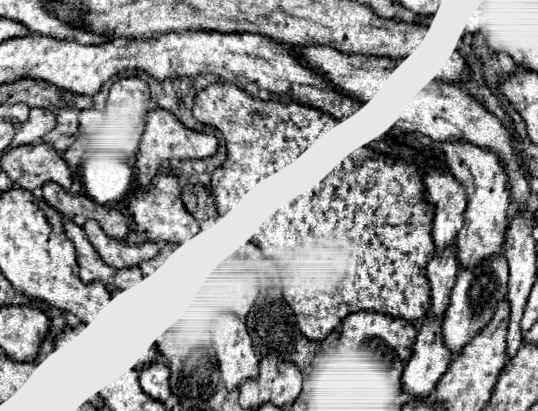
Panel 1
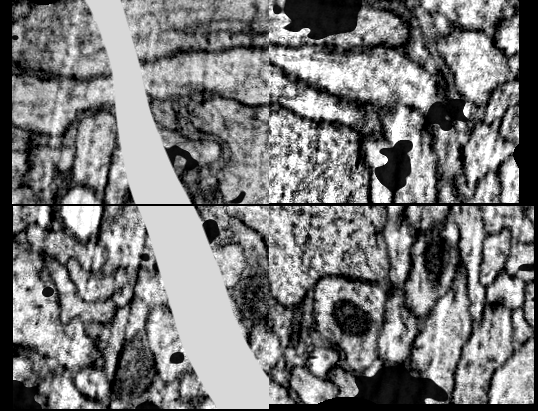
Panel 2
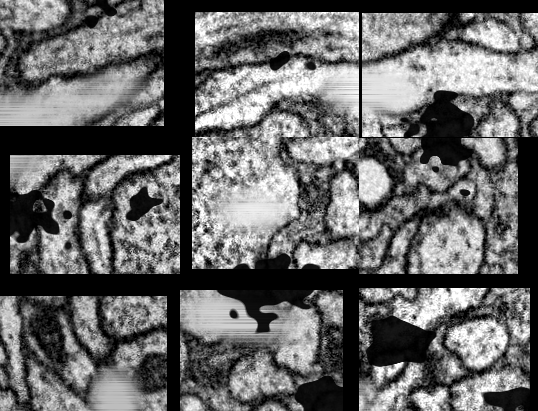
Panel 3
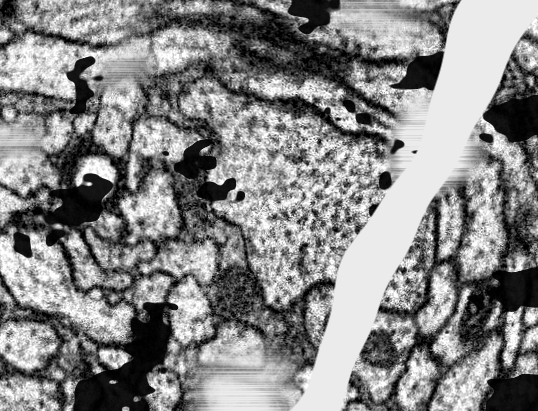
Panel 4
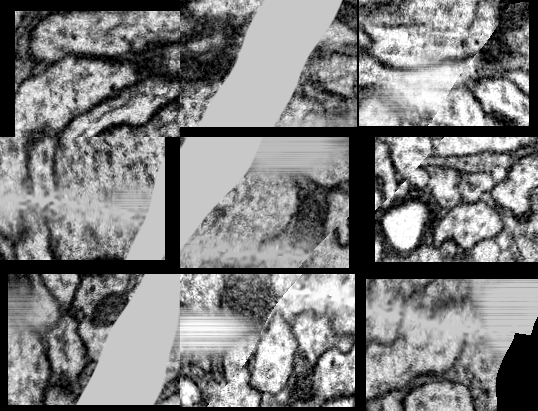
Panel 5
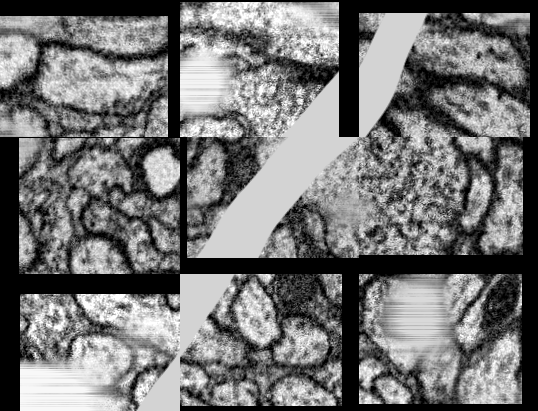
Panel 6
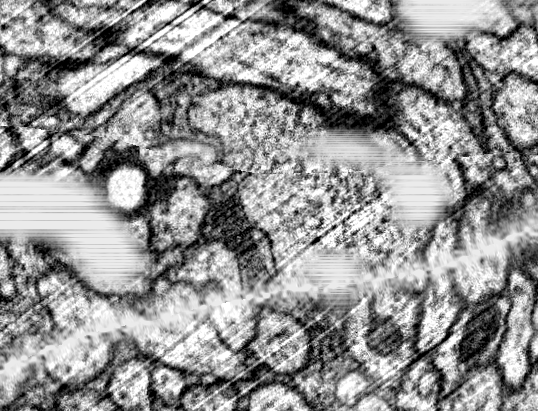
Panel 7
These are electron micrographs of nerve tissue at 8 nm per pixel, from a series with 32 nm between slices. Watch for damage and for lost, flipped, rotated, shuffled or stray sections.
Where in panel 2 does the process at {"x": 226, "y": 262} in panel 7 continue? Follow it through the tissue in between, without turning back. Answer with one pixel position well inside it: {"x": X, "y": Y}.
{"x": 225, "y": 265}

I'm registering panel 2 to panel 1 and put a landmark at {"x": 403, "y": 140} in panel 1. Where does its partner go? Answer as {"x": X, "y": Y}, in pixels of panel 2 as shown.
{"x": 339, "y": 106}

